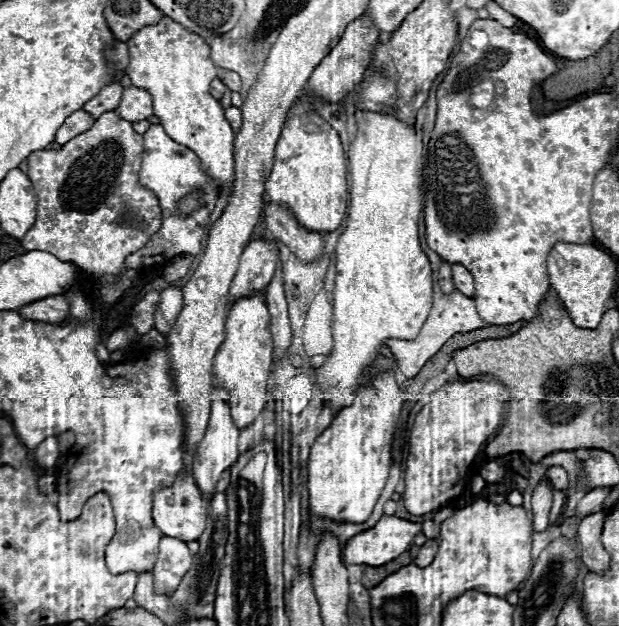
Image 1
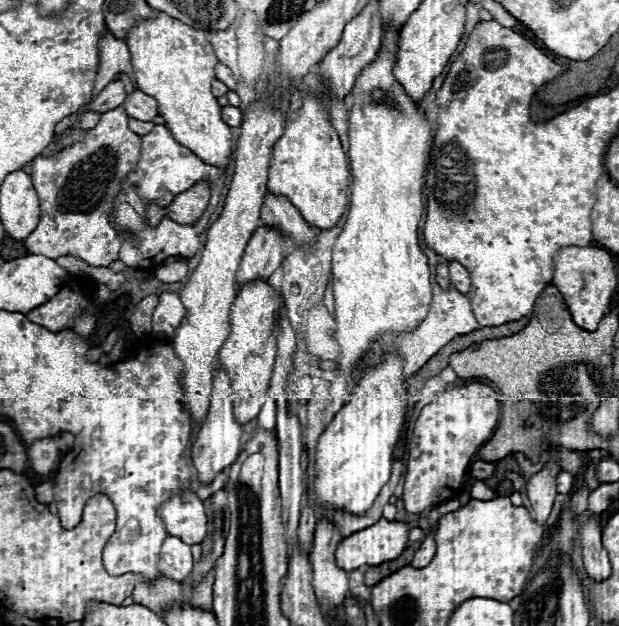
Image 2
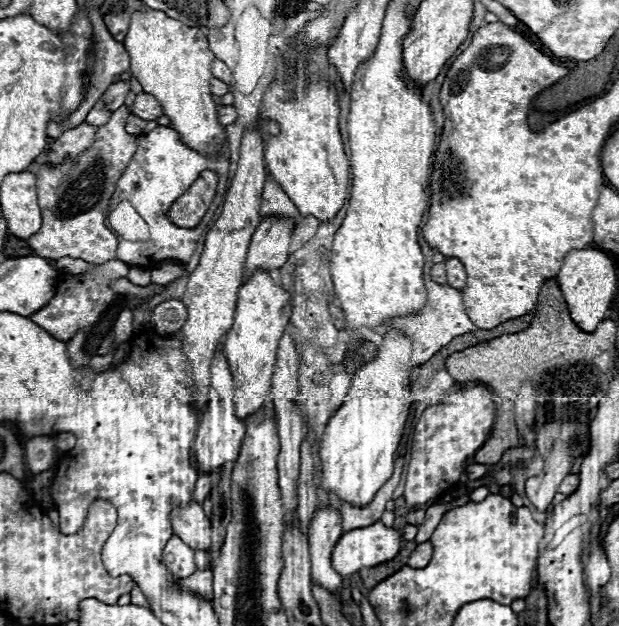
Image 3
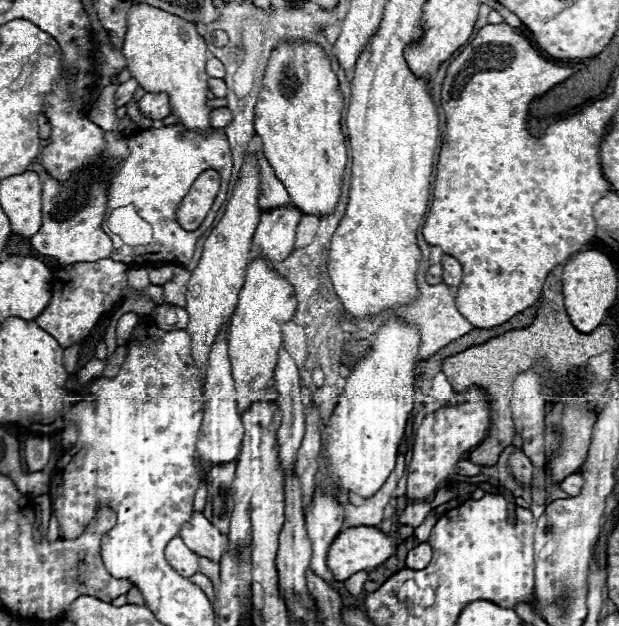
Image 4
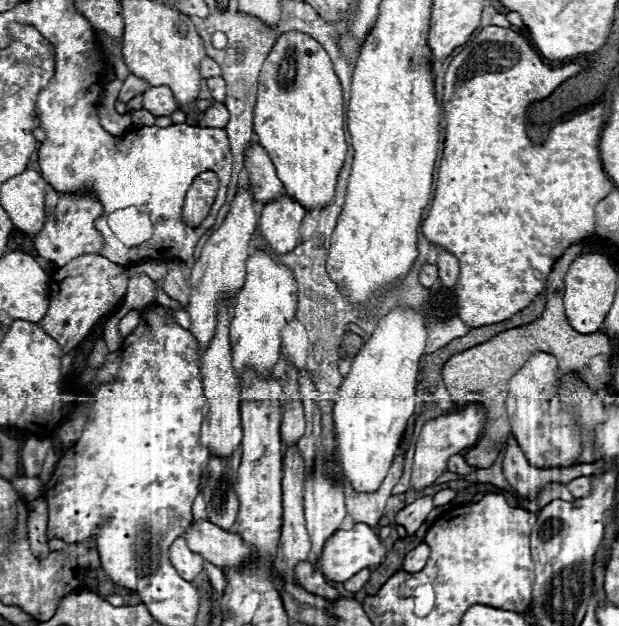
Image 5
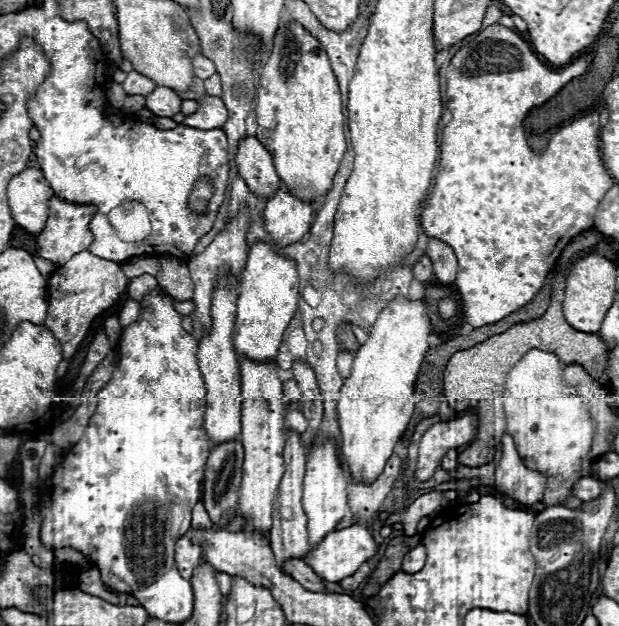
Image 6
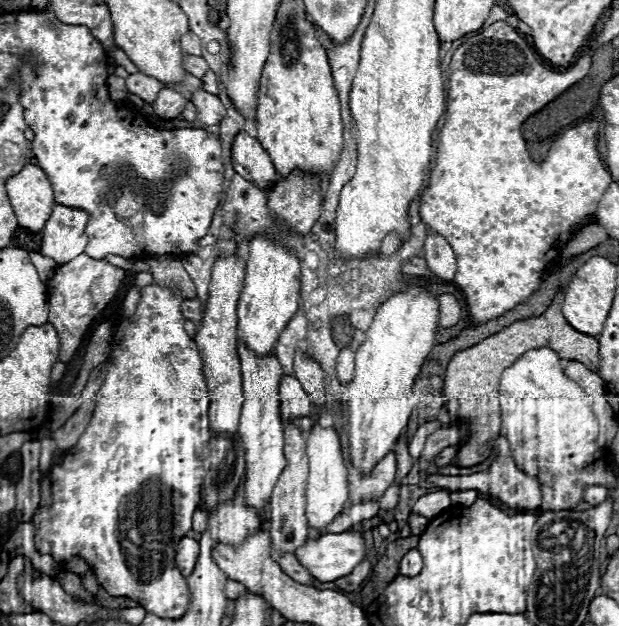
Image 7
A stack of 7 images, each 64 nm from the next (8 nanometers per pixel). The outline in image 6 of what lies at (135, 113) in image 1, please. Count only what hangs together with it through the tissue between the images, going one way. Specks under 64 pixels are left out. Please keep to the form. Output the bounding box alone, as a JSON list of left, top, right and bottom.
[146,86,182,118]

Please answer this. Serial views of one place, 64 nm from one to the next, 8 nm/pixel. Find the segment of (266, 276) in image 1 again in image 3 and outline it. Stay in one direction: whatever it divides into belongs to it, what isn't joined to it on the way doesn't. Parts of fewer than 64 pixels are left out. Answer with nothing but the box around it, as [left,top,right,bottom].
[244,218,292,278]

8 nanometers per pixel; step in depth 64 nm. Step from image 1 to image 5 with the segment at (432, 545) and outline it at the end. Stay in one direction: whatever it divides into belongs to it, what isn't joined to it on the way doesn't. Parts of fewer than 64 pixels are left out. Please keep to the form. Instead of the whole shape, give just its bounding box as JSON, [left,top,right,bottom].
[404,544,430,572]

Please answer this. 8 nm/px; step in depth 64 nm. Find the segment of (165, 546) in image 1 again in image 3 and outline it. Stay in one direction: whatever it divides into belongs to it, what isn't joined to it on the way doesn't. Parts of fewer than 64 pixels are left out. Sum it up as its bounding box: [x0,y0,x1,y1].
[162,536,196,578]

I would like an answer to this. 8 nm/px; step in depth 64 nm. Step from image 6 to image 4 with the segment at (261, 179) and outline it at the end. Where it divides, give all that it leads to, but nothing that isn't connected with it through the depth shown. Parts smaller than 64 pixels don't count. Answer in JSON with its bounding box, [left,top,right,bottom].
[256,152,292,210]

